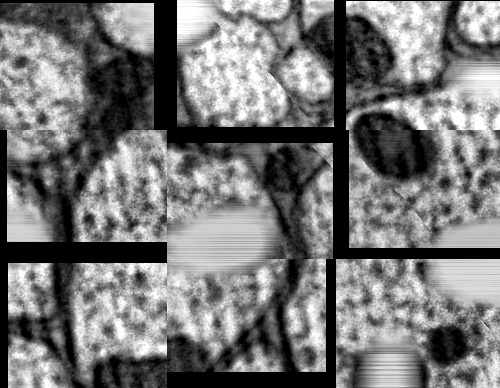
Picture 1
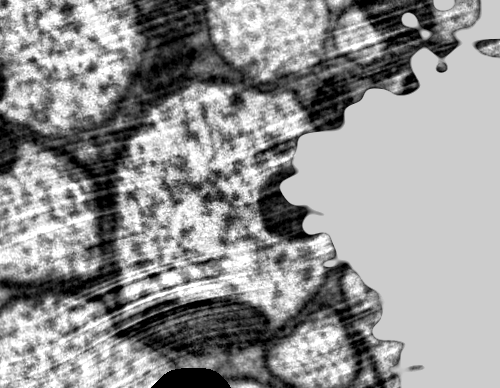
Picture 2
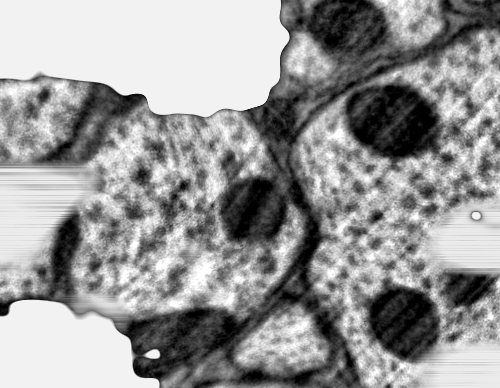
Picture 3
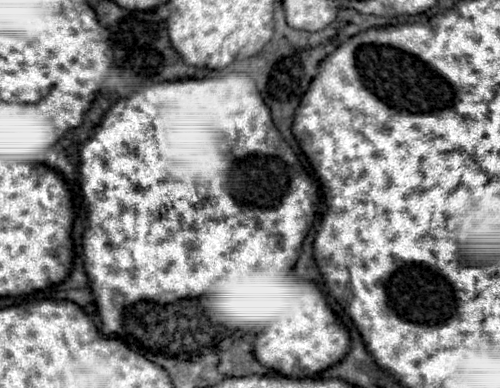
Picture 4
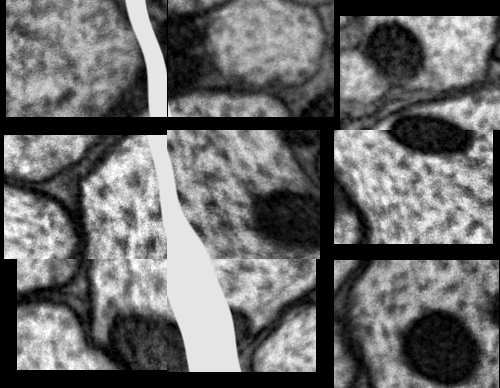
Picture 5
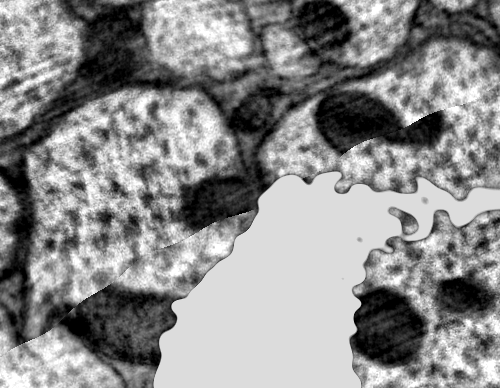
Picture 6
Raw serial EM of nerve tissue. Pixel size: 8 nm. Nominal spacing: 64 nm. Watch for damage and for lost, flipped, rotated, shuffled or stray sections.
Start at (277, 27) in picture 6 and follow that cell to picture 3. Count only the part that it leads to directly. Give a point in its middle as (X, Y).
(304, 58)

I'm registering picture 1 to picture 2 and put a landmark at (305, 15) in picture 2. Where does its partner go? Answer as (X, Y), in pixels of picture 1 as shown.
(254, 50)

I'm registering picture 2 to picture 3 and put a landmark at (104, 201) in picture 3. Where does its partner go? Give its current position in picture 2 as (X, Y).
(145, 182)

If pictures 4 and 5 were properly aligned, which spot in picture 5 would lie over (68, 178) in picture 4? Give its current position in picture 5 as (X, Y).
(68, 209)

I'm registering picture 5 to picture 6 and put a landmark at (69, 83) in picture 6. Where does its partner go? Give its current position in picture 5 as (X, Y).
(129, 90)

